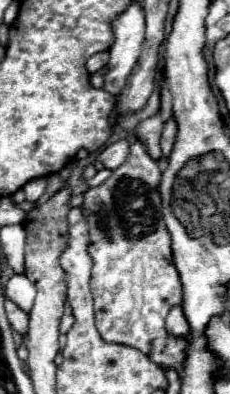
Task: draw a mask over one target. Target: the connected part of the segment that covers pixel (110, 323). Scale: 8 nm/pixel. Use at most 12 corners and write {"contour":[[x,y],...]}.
{"contour":[[135,139],[83,193],[101,337],[181,371],[161,169]]}

